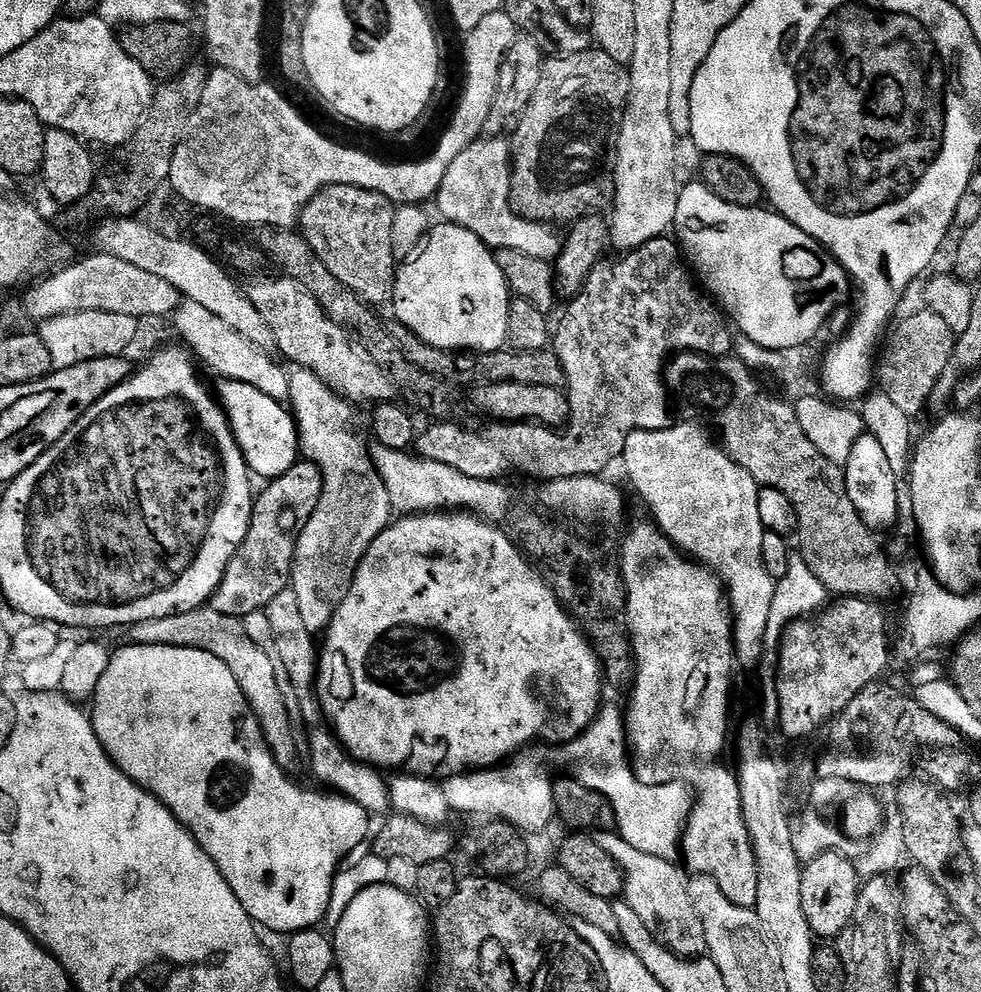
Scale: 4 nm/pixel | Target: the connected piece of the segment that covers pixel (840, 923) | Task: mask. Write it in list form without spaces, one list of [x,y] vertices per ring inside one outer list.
[[[838,851],[822,853],[820,857],[803,865],[800,874],[802,910],[813,937],[835,938],[854,918],[856,899],[862,887],[861,881],[856,881],[856,867],[853,861]]]

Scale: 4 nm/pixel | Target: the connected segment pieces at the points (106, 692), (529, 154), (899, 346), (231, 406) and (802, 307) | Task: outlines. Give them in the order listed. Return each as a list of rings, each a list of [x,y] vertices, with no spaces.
[[[129,643],[127,647],[111,653],[106,674],[102,674],[102,682],[98,682],[98,690],[90,704],[92,725],[106,754],[120,767],[122,774],[126,774],[139,788],[146,789],[151,796],[158,798],[158,802],[162,802],[162,806],[166,806],[170,814],[174,814],[174,818],[182,822],[182,826],[195,838],[198,846],[202,846],[202,850],[206,850],[206,854],[214,858],[214,866],[222,870],[222,878],[226,878],[230,890],[234,890],[238,902],[242,902],[246,914],[250,914],[252,921],[261,929],[269,928],[272,932],[285,932],[285,934],[315,929],[323,921],[328,909],[332,880],[340,871],[341,862],[351,849],[357,847],[356,840],[369,839],[370,812],[357,807],[355,802],[342,795],[333,794],[328,790],[315,792],[312,788],[303,788],[298,781],[288,777],[291,775],[285,768],[278,766],[274,754],[268,748],[264,731],[260,728],[260,723],[254,719],[250,705],[244,703],[242,690],[236,686],[234,674],[230,674],[226,662],[214,658],[214,654],[201,648],[146,646],[134,643]]]
[[[589,50],[582,54],[570,54],[569,56],[557,56],[545,59],[544,69],[540,75],[538,86],[530,98],[530,106],[526,106],[526,114],[522,114],[522,122],[518,122],[515,132],[510,136],[512,150],[512,208],[522,218],[533,220],[539,224],[551,222],[553,225],[571,225],[597,210],[604,210],[613,203],[616,194],[616,143],[620,137],[620,123],[624,117],[624,108],[628,105],[628,87],[630,78],[625,65],[619,64],[610,54],[599,50]]]
[[[921,310],[908,316],[896,329],[891,329],[892,337],[884,348],[884,357],[878,360],[878,388],[886,394],[910,418],[924,408],[924,403],[932,400],[936,384],[949,371],[952,352],[956,349],[957,335],[938,314]]]
[[[221,379],[220,385],[214,388],[215,395],[220,401],[220,406],[224,413],[228,415],[228,424],[232,428],[234,438],[244,455],[244,461],[248,463],[249,473],[258,475],[264,482],[271,482],[286,474],[296,463],[298,463],[298,437],[296,435],[296,417],[281,401],[269,398],[262,394],[262,390],[257,390],[255,386],[250,386],[246,382],[234,382],[233,380]]]
[[[694,180],[694,182],[685,183],[681,189],[678,198],[678,207],[675,210],[675,222],[673,224],[673,231],[680,245],[689,265],[693,268],[697,279],[701,285],[705,287],[707,293],[719,304],[719,307],[729,316],[737,331],[756,344],[770,350],[782,350],[784,348],[801,349],[802,345],[814,339],[824,322],[833,317],[833,314],[844,304],[842,303],[852,292],[852,283],[845,274],[845,270],[823,247],[816,239],[810,238],[805,231],[800,230],[793,223],[790,223],[780,213],[770,208],[742,208],[731,206],[728,202],[723,202],[718,198],[708,187],[701,181]]]

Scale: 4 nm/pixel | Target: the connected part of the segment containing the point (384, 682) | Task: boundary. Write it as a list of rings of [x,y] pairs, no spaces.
[[[433,510],[431,512],[422,512],[419,514],[408,514],[400,521],[389,523],[382,534],[378,534],[378,538],[374,538],[374,542],[370,546],[370,550],[366,550],[366,554],[362,558],[362,562],[356,571],[354,582],[350,586],[350,590],[346,594],[346,598],[342,598],[342,602],[338,606],[338,610],[334,614],[334,618],[329,622],[326,631],[323,633],[324,649],[322,647],[318,652],[318,671],[315,681],[315,695],[319,699],[319,704],[323,712],[323,719],[330,725],[331,731],[335,737],[343,745],[345,751],[355,761],[371,765],[377,770],[385,770],[384,768],[400,768],[405,764],[405,769],[411,770],[413,773],[423,773],[428,778],[447,778],[450,776],[459,776],[461,772],[471,772],[473,770],[483,770],[486,768],[497,767],[501,762],[507,761],[513,754],[521,751],[531,742],[535,736],[541,736],[544,740],[556,740],[555,742],[567,742],[576,738],[589,727],[593,717],[596,716],[602,699],[602,679],[600,680],[600,672],[602,676],[602,661],[596,657],[596,651],[593,650],[587,636],[584,635],[579,624],[570,615],[567,608],[561,604],[555,592],[547,582],[543,575],[540,576],[534,569],[528,565],[528,560],[519,552],[521,549],[514,543],[504,532],[499,532],[495,523],[489,522],[475,514],[469,514],[463,510]]]

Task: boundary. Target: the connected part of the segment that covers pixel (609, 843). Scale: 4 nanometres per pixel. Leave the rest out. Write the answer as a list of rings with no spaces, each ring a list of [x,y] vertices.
[[[615,831],[595,833],[598,846],[618,862],[624,875],[623,903],[638,914],[642,926],[663,948],[669,948],[676,956],[685,958],[700,958],[708,951],[706,938],[702,930],[702,922],[694,910],[694,902],[690,902],[688,883],[671,860],[654,858],[652,854],[642,854],[642,850],[630,846],[626,838]]]

